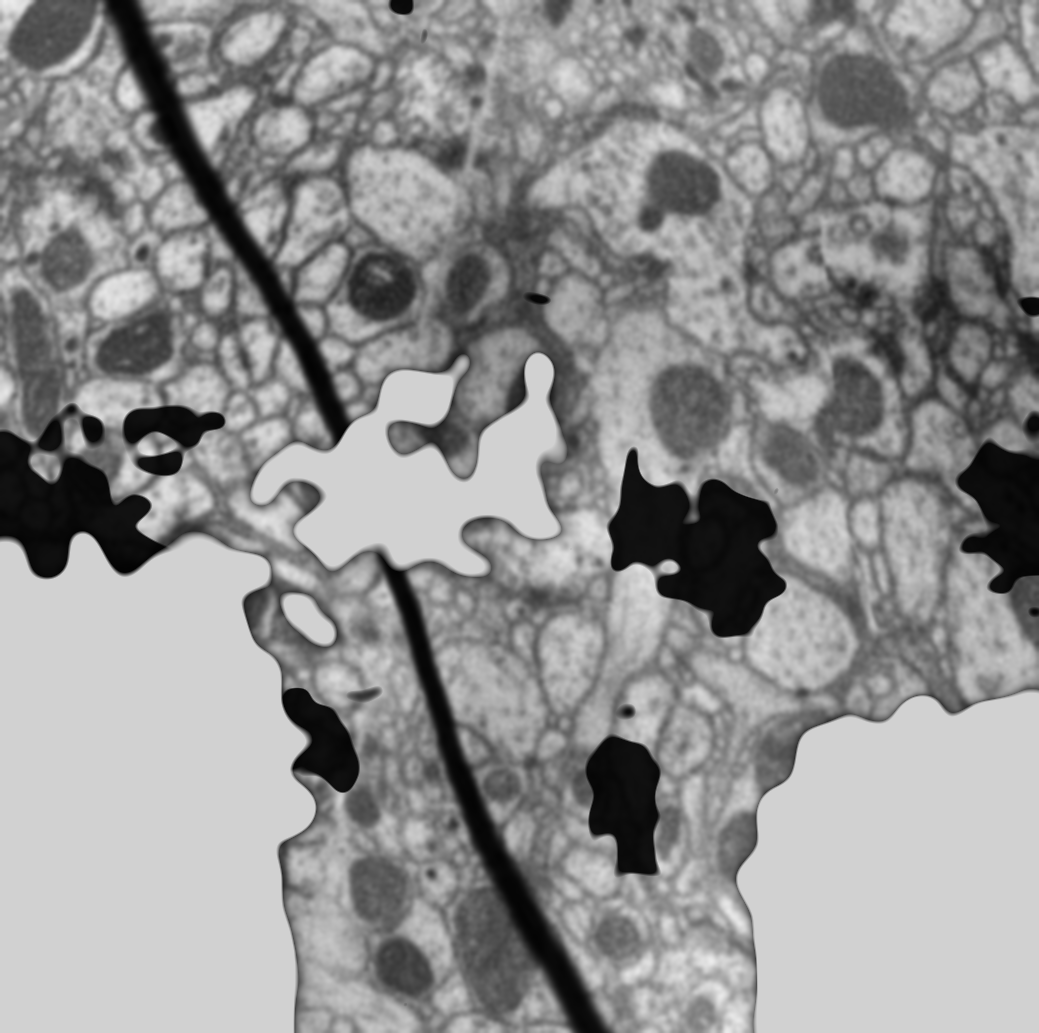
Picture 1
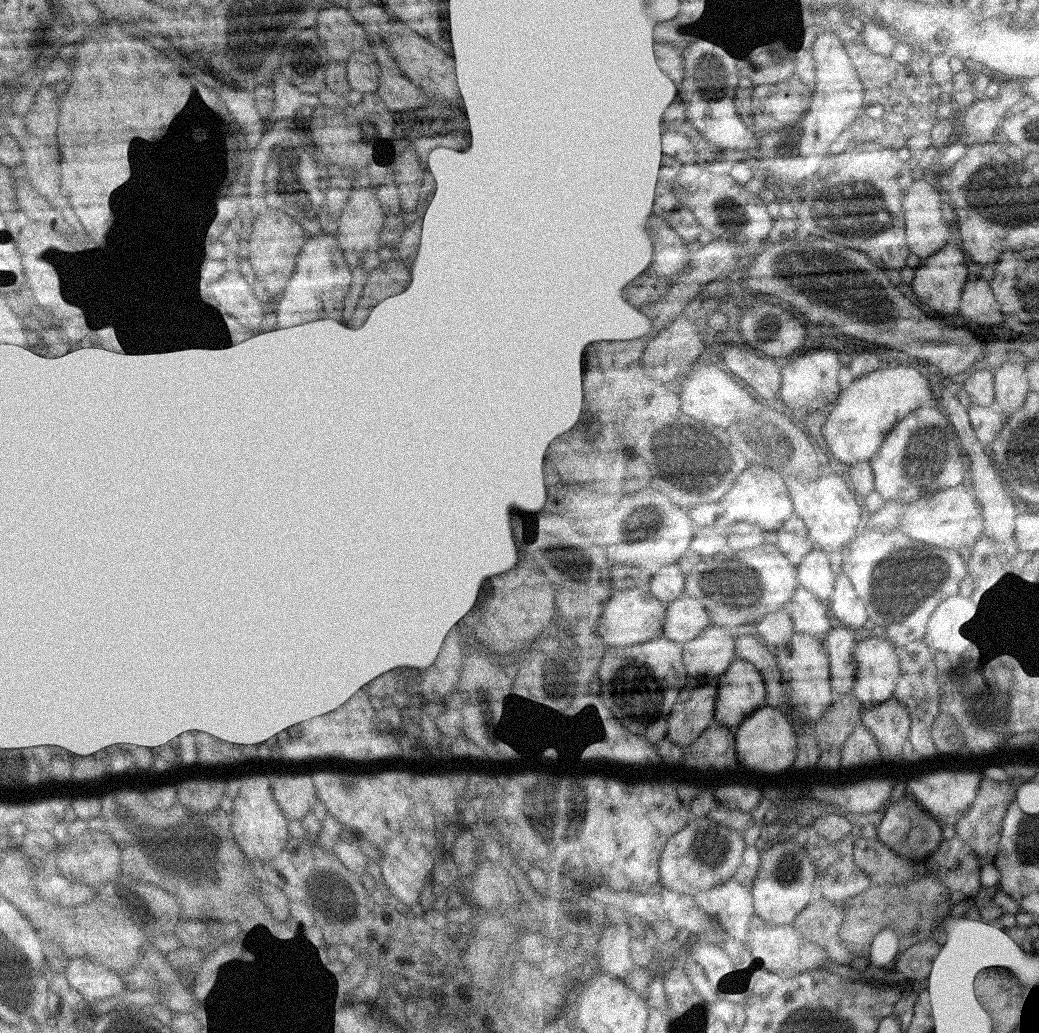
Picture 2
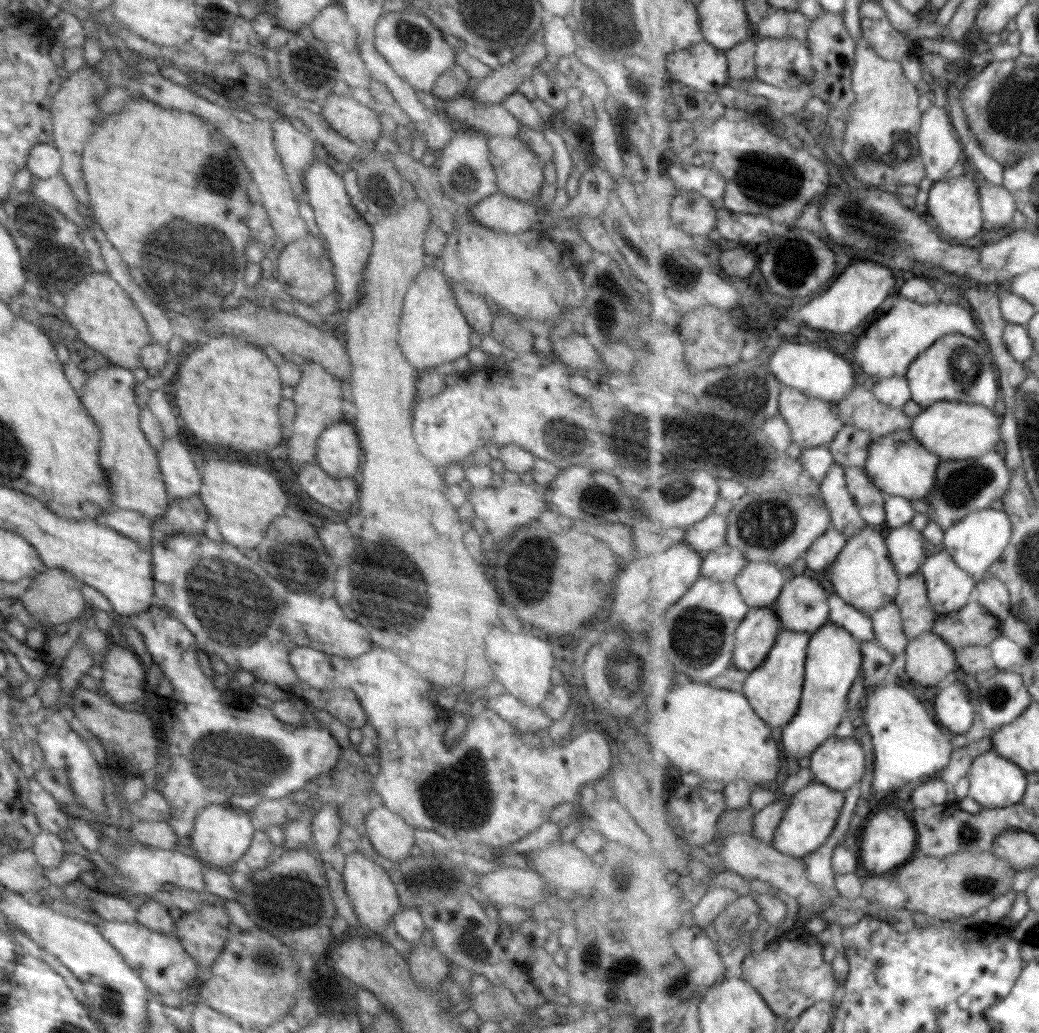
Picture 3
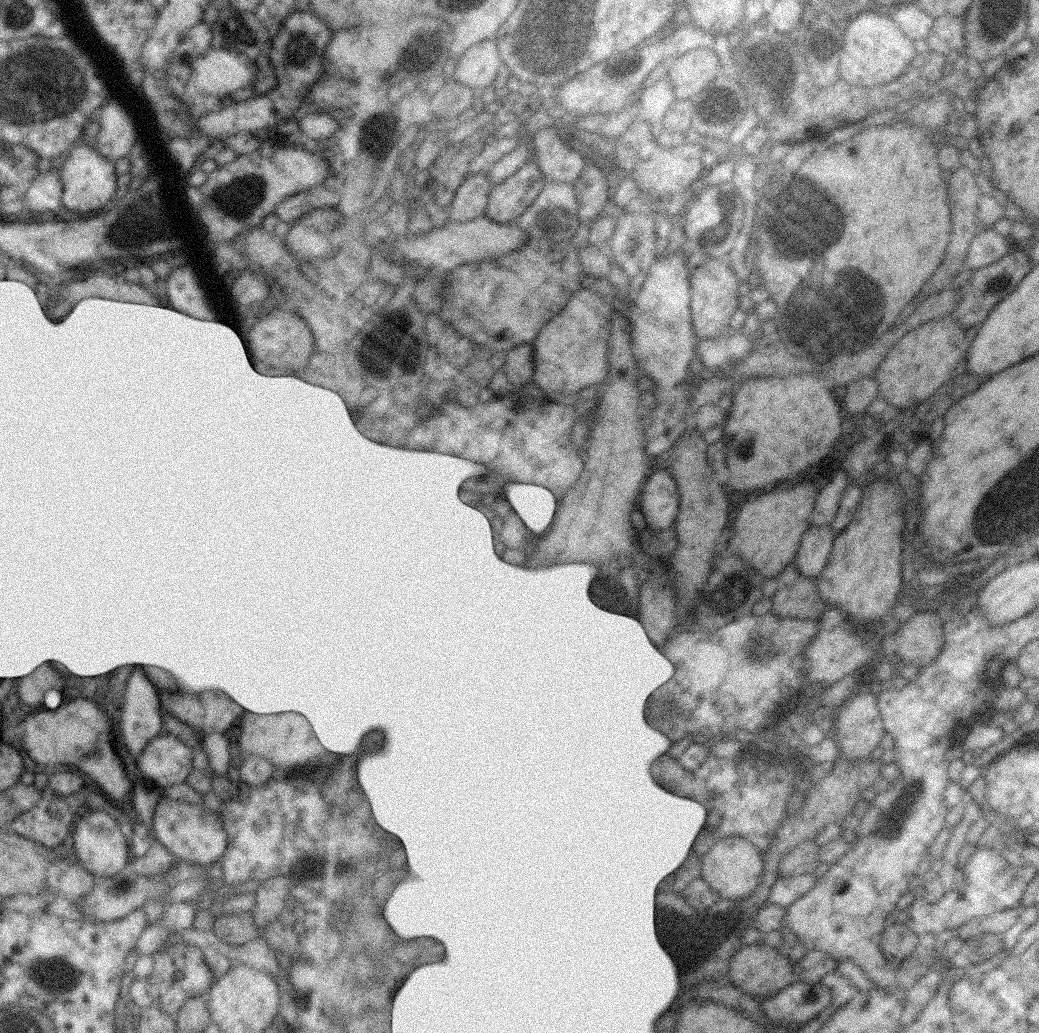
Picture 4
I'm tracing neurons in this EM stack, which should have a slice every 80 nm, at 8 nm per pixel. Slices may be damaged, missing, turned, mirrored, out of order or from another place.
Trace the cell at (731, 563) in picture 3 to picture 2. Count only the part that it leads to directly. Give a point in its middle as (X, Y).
(686, 620)

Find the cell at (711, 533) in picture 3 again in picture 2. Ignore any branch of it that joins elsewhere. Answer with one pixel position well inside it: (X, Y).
(670, 584)

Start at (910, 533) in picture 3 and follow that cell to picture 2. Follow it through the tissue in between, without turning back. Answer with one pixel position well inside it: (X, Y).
(840, 646)

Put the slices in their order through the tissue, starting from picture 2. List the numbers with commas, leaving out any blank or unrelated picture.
2, 4, 1, 3

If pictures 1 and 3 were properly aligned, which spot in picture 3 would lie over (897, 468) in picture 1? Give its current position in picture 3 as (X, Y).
(161, 544)

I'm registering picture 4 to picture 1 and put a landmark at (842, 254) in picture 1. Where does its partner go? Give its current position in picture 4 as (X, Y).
(702, 786)

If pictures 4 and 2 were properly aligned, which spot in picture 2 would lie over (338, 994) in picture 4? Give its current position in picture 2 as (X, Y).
(522, 996)

